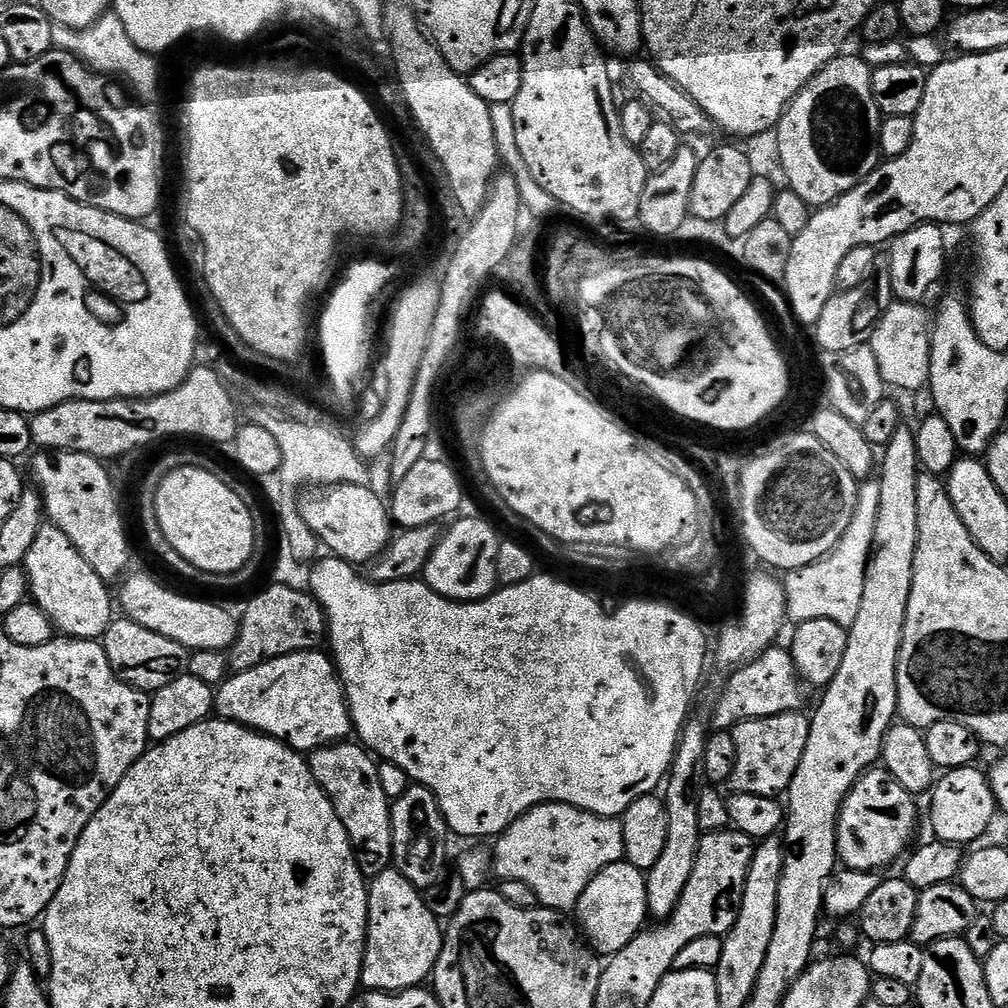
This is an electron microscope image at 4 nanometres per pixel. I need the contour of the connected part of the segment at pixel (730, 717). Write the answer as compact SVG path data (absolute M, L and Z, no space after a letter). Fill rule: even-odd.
M773 646L756 660L750 661L733 671L728 685L720 692L716 713L711 723L720 730L731 730L744 720L757 720L767 716L777 716L783 712L803 709L805 685L802 683L792 653L787 647Z

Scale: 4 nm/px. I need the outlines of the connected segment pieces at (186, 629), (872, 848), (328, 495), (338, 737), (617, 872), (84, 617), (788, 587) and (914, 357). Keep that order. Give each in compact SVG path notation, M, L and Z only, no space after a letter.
M131 576L119 585L120 596L118 592L119 607L120 604L124 607L123 615L127 619L138 622L138 626L146 626L146 630L154 630L154 634L162 634L189 650L224 652L231 649L232 643L236 640L238 620L222 605L211 604L208 600L191 600L188 596L179 596L178 593L163 588L152 576Z
M876 766L865 772L840 808L836 827L839 863L859 872L876 872L896 859L899 861L909 851L908 843L916 832L916 804L914 797L902 790L902 786L898 786L896 779L883 767Z
M334 484L327 490L305 491L304 501L298 504L300 515L317 541L323 547L325 544L331 555L353 566L367 565L375 560L394 535L389 505L385 501L383 504L379 494L370 489L363 484Z
M324 650L286 654L270 662L262 662L262 666L254 666L254 670L229 675L215 689L214 712L219 719L233 720L243 728L259 732L261 736L272 736L276 740L285 741L289 748L301 754L311 754L329 744L347 741L353 731L348 698L344 695L344 683L340 681L340 673L336 671L333 657Z
M627 862L606 866L606 870L599 872L590 886L582 890L582 898L578 898L574 916L583 939L592 951L601 957L610 958L622 950L622 946L630 943L649 919L645 873Z
M46 522L38 530L38 538L34 538L34 546L30 546L30 554L26 554L22 565L24 573L28 576L28 591L31 599L52 620L57 633L74 640L100 640L104 631L110 627L114 619L114 596L108 593L109 585L98 574L94 574L94 566L78 554L74 542L62 534L52 523Z
M869 478L863 481L856 493L854 518L846 534L842 534L838 546L834 546L834 550L827 552L821 560L815 560L805 568L795 568L783 577L789 621L805 624L811 620L829 620L838 622L838 626L846 630L852 627L854 618L858 618L858 605L862 603L862 586L866 578L868 560L872 557L874 522L878 522L879 489L879 479Z
M894 302L873 330L870 345L885 385L900 384L903 380L917 380L915 383L920 386L928 384L933 325L930 323L930 312L924 307L923 303Z

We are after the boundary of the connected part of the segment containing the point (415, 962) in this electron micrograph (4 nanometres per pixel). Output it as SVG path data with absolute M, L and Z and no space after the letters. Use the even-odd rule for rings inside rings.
M395 867L371 877L368 884L368 941L360 975L361 985L365 989L373 992L404 992L407 988L423 985L436 967L436 959L440 956L440 947L443 944L441 921L430 914L430 910L426 910L421 889L413 886Z

